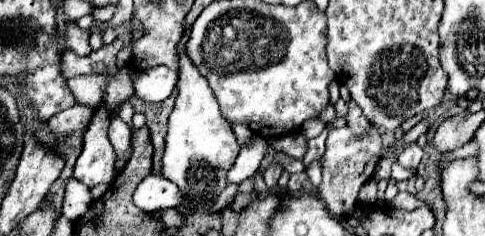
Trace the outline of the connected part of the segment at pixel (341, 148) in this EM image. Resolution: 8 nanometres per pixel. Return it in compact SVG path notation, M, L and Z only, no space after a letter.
M341 127L341 129L329 129L329 137L327 137L327 149L323 153L323 179L319 185L319 197L325 201L325 205L329 207L329 211L335 217L349 217L357 211L359 203L357 203L357 193L359 187L373 177L373 171L379 163L379 159L383 157L383 149L381 149L381 137L377 133L375 127L371 127L371 131L357 139L353 137L349 127Z

